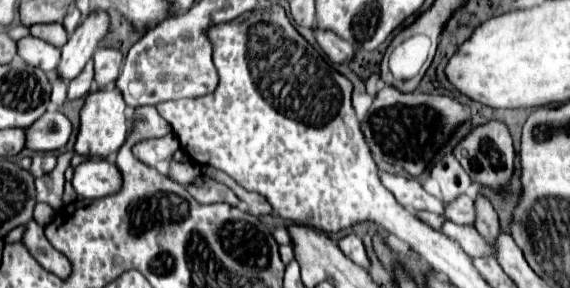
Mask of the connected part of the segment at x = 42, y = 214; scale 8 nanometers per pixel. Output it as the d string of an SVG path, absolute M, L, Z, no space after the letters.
M36 204L36 208L34 208L34 220L40 224L40 226L46 226L48 222L50 222L50 218L52 218L52 206L48 206L48 204Z

